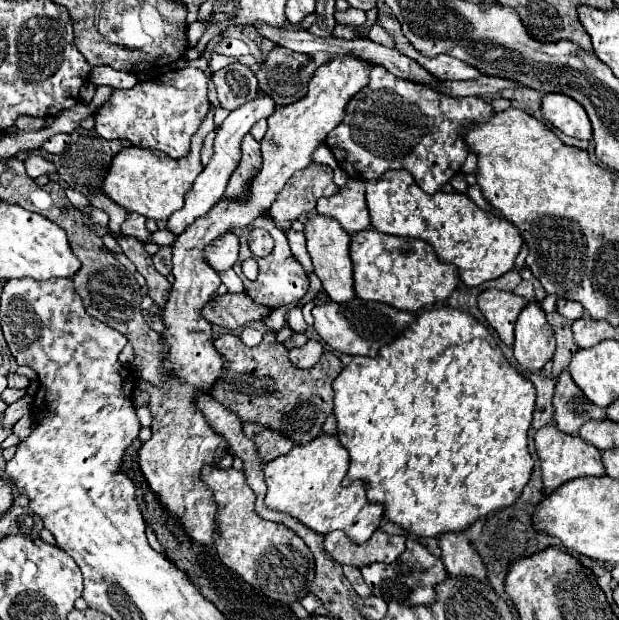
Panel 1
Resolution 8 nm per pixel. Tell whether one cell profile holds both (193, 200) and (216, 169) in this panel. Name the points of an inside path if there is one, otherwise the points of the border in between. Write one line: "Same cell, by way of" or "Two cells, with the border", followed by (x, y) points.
Same cell, by way of (207, 187)

